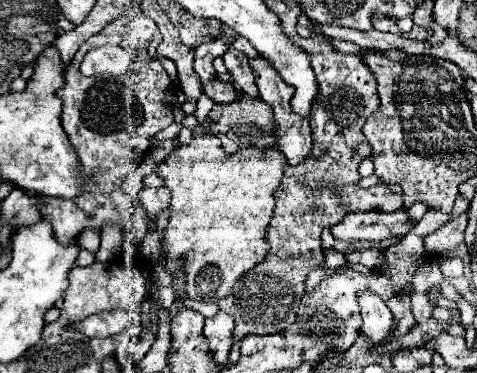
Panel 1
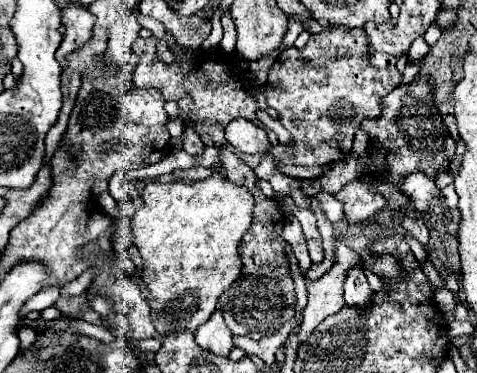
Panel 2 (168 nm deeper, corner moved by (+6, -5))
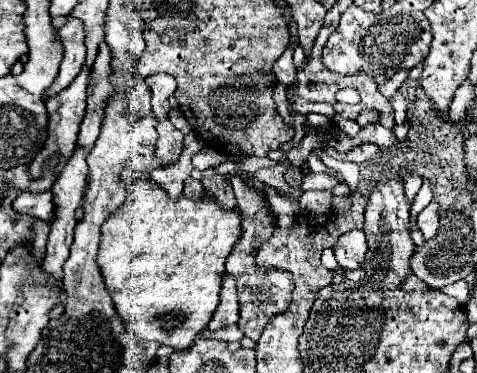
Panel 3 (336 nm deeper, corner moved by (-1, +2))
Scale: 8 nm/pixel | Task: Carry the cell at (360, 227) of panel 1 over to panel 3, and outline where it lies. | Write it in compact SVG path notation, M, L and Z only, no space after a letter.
M430 203L426 209L418 213L418 229L426 239L432 239L438 231L438 205Z

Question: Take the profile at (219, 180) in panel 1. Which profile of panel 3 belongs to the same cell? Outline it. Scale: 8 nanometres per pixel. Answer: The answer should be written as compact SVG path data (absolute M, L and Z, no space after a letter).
M144 179L144 181L135 181L128 190L128 199L124 205L120 207L120 211L116 211L114 215L110 215L104 225L102 225L102 241L100 241L100 253L98 253L98 265L100 271L104 273L104 281L108 285L108 291L112 295L112 301L118 309L118 313L122 315L122 319L126 321L126 327L132 331L132 335L138 341L156 341L162 345L170 345L176 351L188 349L188 345L192 345L194 337L208 325L208 321L212 319L218 303L220 303L220 289L222 289L222 281L224 281L224 261L228 257L228 253L232 251L234 243L238 241L242 231L242 211L238 207L234 209L224 209L214 197L210 197L208 193L204 193L200 199L190 199L186 195L180 195L180 199L170 199L168 193L152 179Z

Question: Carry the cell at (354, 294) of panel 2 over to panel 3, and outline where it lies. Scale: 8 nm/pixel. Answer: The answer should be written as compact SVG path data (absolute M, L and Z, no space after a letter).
M352 229L334 243L334 253L342 269L360 269L366 261L366 237L362 229Z

